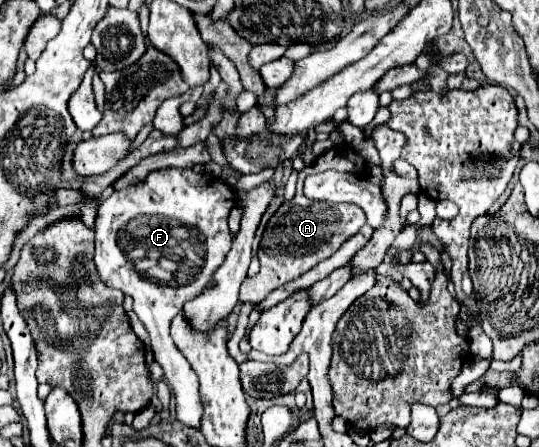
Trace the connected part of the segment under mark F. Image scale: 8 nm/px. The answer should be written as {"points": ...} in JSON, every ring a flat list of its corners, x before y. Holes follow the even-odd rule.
{"points":[[168,167,160,171,150,171,144,181,114,191,106,201,100,203,96,215,94,263,98,275,106,285,112,285,114,289,120,289,126,295,134,297,134,311,150,333,156,363,160,363,160,367,164,369,164,377,176,395,178,421,188,427,200,427,202,407,198,395,198,377,188,365,186,357,172,343,170,323,182,311,184,303,192,301,192,297,196,297,196,293,200,293,200,289,204,289,208,281,212,281,212,273,216,273,216,269,224,263,224,257,228,255,232,245,228,213,234,203,236,193,228,189,222,179,208,179,206,175,198,175,190,169],[130,221,134,221,134,227,126,227]]}

